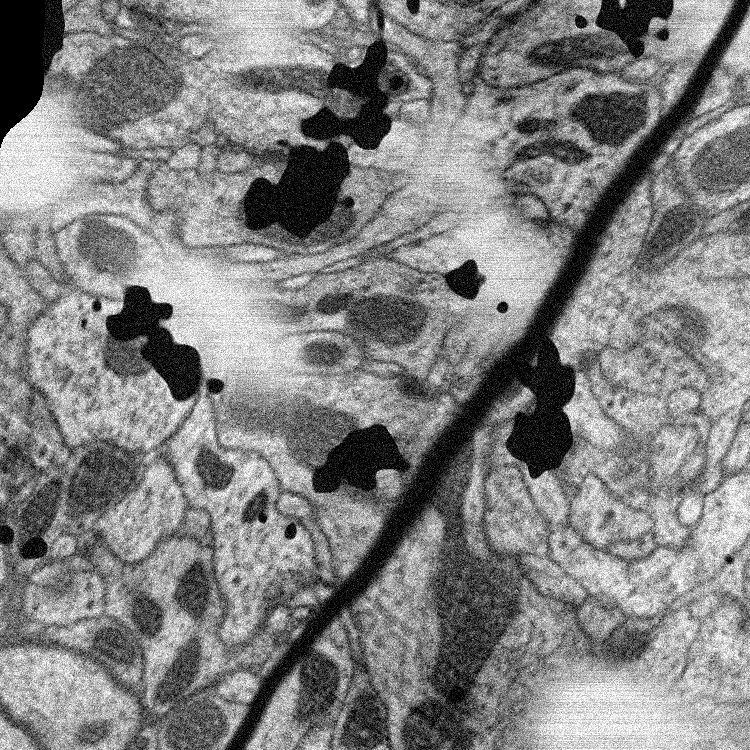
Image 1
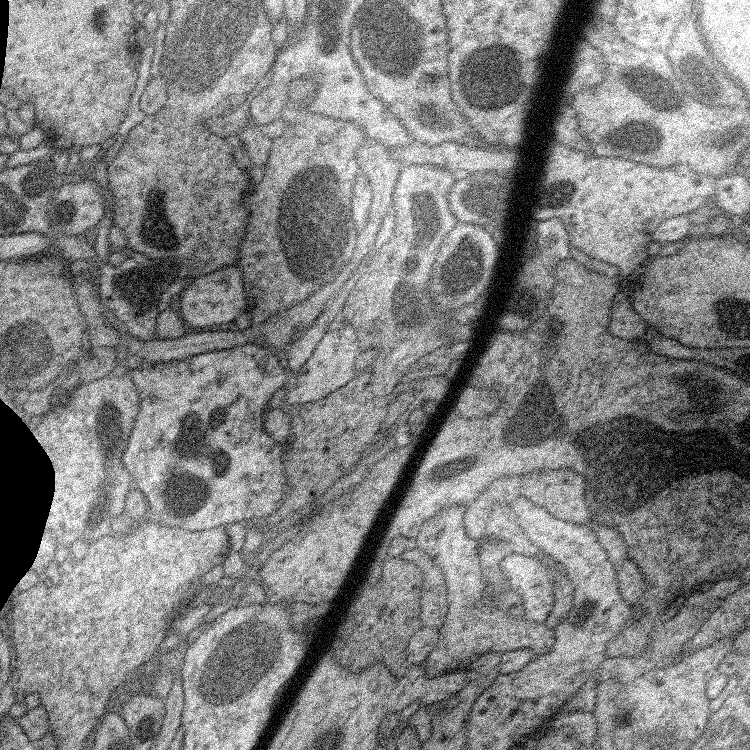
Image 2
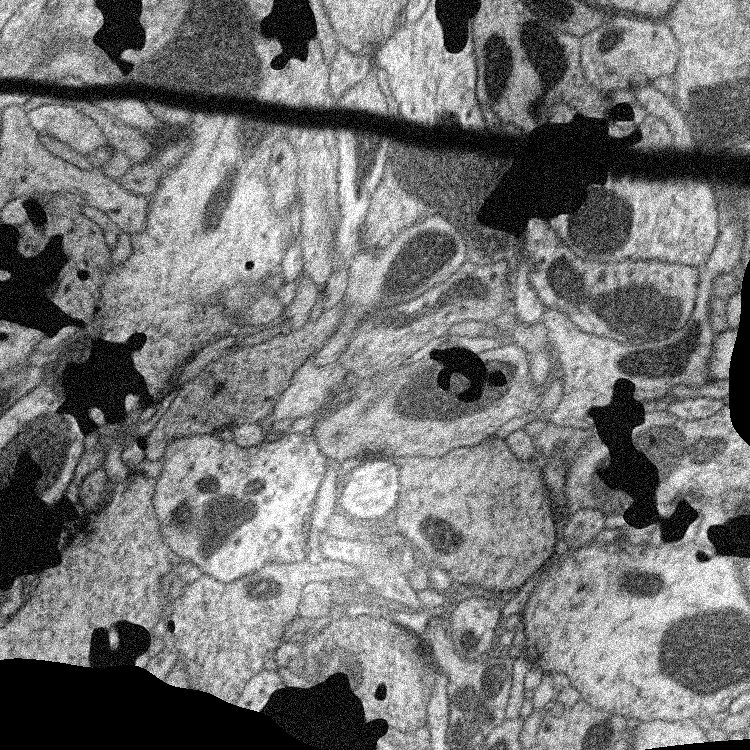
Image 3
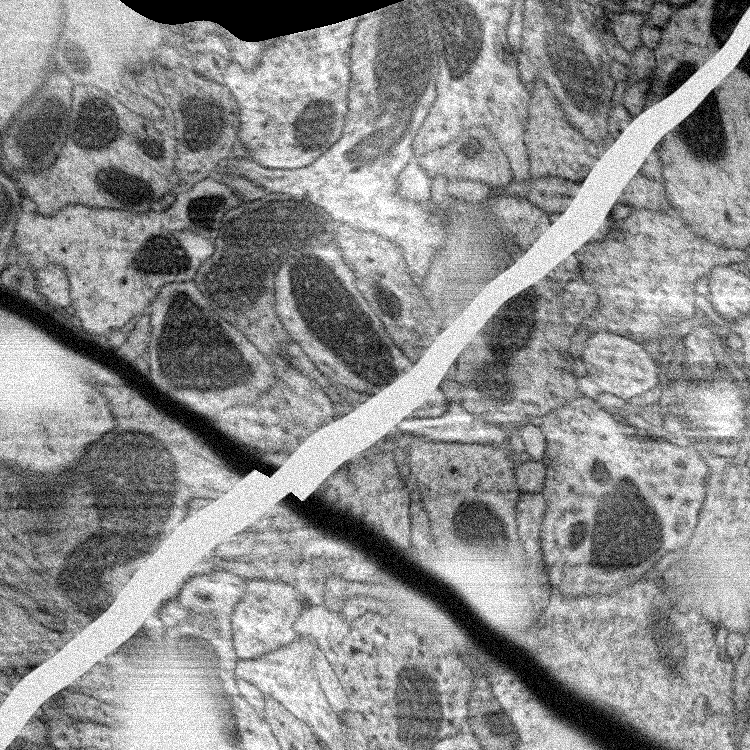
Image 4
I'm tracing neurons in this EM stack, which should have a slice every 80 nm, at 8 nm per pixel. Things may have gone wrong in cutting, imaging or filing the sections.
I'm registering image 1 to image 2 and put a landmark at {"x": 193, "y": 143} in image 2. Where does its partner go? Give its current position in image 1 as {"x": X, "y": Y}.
{"x": 225, "y": 102}

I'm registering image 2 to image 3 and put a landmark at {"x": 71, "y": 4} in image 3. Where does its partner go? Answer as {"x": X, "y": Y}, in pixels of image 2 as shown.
{"x": 708, "y": 568}

